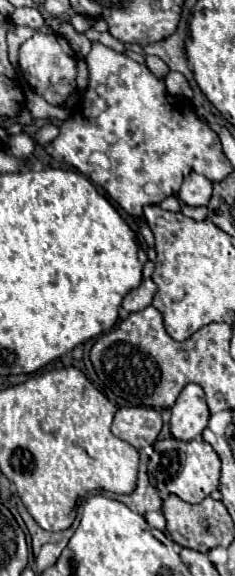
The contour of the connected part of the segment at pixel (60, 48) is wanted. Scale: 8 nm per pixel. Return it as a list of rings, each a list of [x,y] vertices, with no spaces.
[[[35,31],[33,37],[29,37],[19,47],[19,65],[33,91],[41,95],[49,105],[61,105],[65,97],[75,89],[75,77],[77,77],[75,51],[71,49],[69,41],[59,33]]]

